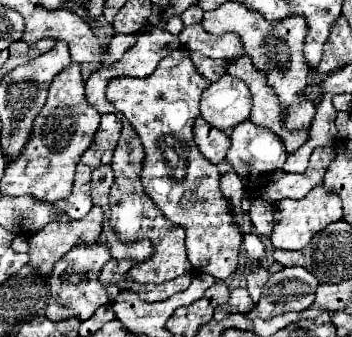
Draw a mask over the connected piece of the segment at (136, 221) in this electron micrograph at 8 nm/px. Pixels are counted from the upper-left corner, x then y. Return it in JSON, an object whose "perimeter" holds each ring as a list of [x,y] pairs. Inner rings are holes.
{"perimeter":[[[122,119],[122,137],[118,139],[118,145],[114,149],[112,157],[112,171],[114,171],[114,183],[110,187],[110,223],[116,231],[116,237],[124,243],[136,243],[140,239],[148,239],[154,245],[154,255],[148,257],[144,263],[134,265],[126,274],[126,278],[132,279],[134,283],[164,283],[172,281],[184,273],[192,273],[192,263],[188,261],[186,247],[184,247],[184,229],[180,225],[172,225],[156,207],[156,203],[142,191],[140,183],[140,165],[142,165],[142,145],[136,137],[136,131],[132,125]]]}

